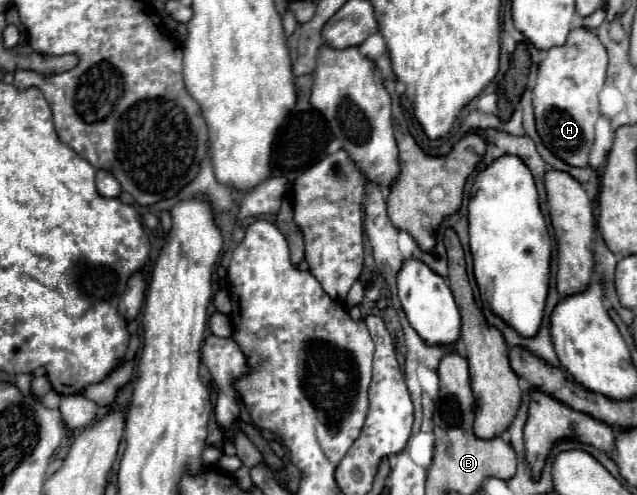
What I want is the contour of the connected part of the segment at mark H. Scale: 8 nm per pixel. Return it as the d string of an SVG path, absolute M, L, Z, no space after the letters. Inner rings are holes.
M579 26L569 32L567 42L559 48L551 48L545 60L539 64L537 84L533 88L533 108L537 134L557 158L575 168L589 164L589 152L595 140L595 122L599 114L599 92L605 84L607 52L599 38Z

